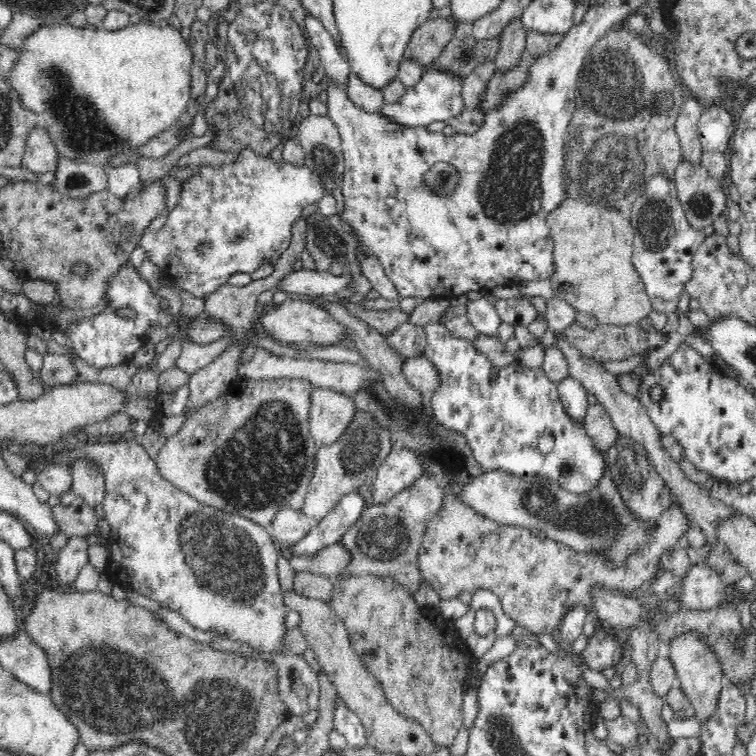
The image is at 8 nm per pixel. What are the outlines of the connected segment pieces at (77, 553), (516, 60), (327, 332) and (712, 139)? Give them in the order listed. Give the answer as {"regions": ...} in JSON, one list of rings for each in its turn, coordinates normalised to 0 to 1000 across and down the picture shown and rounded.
{"regions":[[[[90,709],[86,725],[75,733],[74,762],[77,770],[71,772],[73,778],[79,780],[95,778],[106,753],[118,745],[116,722],[112,710]]],[[[688,24],[675,26],[659,49],[661,63],[655,74],[655,93],[669,95],[677,87],[685,87],[693,74],[697,58],[697,41]]],[[[380,394],[368,407],[349,407],[353,403],[341,405],[341,410],[352,410],[352,415],[344,422],[344,429],[348,430],[347,435],[352,442],[370,454],[410,452],[414,456],[437,459],[456,450],[456,442],[460,442],[452,429],[448,429],[439,417],[415,401]]],[[[952,136],[934,139],[923,169],[930,198],[962,204],[962,193],[972,172],[971,159]]]]}

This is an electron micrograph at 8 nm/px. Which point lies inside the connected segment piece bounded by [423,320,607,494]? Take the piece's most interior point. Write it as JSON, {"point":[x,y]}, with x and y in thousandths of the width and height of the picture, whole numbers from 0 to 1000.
{"point":[677,552]}

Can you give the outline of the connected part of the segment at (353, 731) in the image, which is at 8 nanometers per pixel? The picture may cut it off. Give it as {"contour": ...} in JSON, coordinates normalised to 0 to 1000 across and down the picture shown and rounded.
{"contour":[[[447,918],[447,926],[444,926],[444,934],[442,934],[442,964],[456,974],[462,987],[484,989],[489,984],[484,978],[484,967],[481,967],[478,952],[471,947],[470,940],[463,939],[448,921],[450,918]]]}

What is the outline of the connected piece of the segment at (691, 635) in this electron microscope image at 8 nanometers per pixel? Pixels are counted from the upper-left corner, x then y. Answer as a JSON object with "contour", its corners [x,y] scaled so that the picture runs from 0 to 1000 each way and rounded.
{"contour":[[[919,833],[905,836],[897,844],[885,848],[885,872],[889,874],[889,882],[894,888],[897,907],[906,915],[919,937],[919,948],[929,956],[934,955],[950,934],[952,913],[955,913],[956,901],[960,898],[954,885],[948,865],[935,853],[935,848],[927,844],[927,839]]]}

